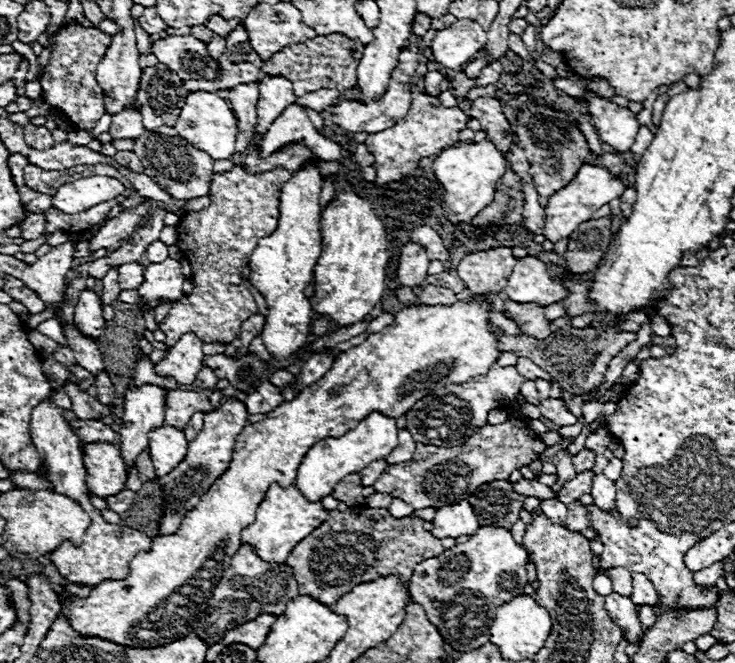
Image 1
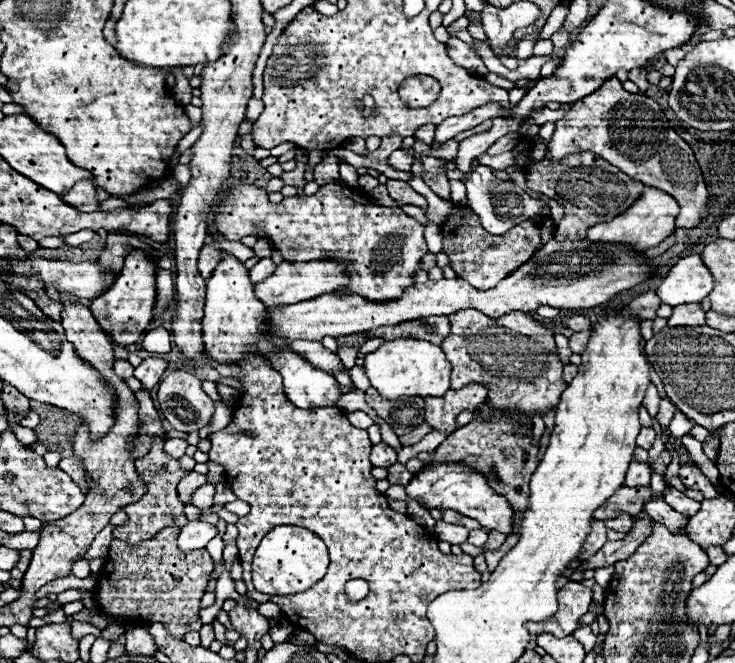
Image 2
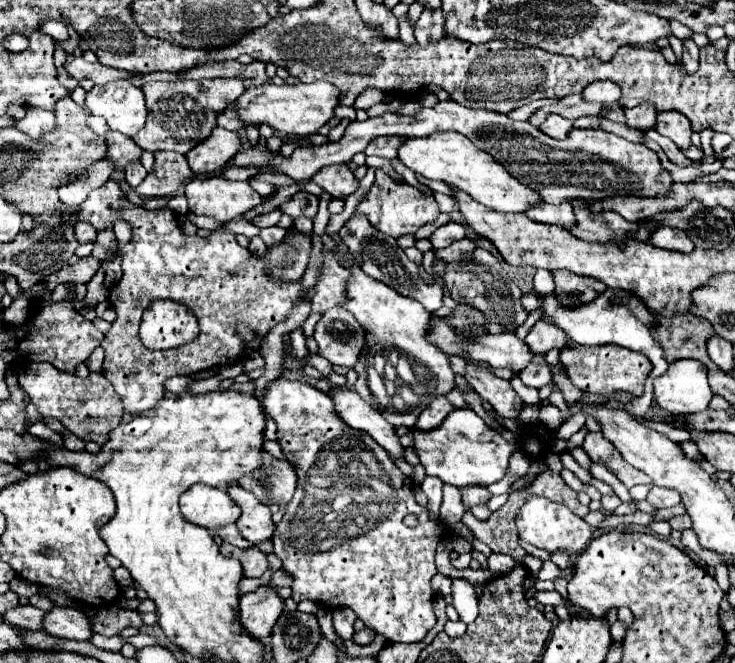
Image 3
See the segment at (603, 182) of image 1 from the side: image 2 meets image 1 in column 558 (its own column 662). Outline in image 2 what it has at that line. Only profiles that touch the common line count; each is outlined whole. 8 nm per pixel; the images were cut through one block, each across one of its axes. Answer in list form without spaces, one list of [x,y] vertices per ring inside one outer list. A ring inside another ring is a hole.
[[[644,186],[644,192],[640,194],[640,200],[636,200],[636,204],[632,204],[624,214],[616,216],[614,220],[592,226],[588,230],[588,240],[590,242],[632,244],[636,250],[646,250],[646,248],[658,246],[664,238],[668,238],[676,230],[674,220],[676,220],[678,212],[680,212],[680,206],[672,196],[668,196],[666,192],[662,192],[658,188]]]

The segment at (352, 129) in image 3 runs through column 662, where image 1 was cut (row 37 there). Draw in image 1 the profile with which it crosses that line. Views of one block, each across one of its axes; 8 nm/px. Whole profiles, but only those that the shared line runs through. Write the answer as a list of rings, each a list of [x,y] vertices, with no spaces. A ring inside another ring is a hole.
[[[168,36],[156,40],[152,48],[158,62],[166,64],[182,80],[216,80],[220,64],[214,60],[206,44],[194,36]]]

